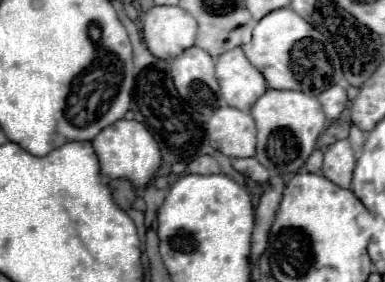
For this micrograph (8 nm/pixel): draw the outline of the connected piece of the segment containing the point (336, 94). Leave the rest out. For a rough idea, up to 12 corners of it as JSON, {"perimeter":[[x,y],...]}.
{"perimeter":[[333,85],[319,95],[329,119],[337,119],[347,107],[347,91]]}

